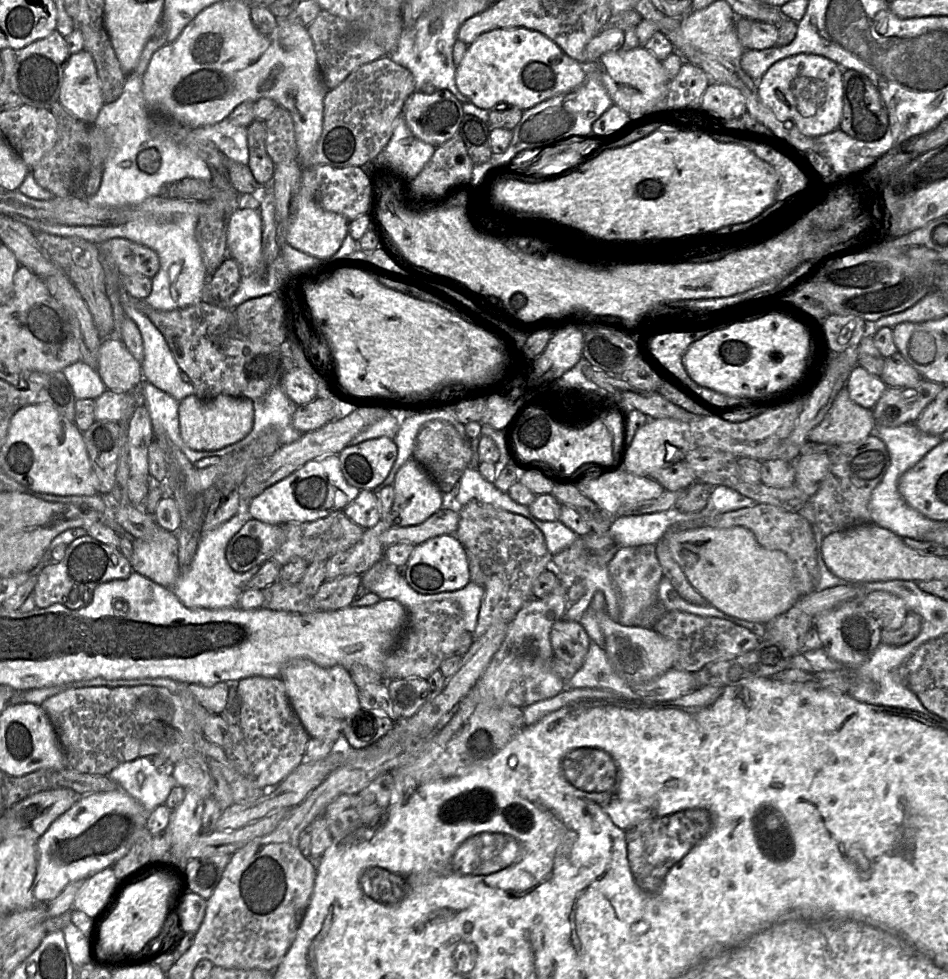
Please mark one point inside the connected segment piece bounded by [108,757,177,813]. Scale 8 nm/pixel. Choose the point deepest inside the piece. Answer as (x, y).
(139, 778)

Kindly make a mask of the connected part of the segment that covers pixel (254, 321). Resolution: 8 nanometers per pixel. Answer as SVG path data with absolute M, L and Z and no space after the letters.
M277 293L263 295L258 298L250 299L243 304L237 306L234 309L228 309L224 306L217 306L214 304L208 304L205 302L199 302L194 305L176 309L173 311L160 311L156 310L150 305L148 305L144 300L134 298L128 294L126 296L126 301L135 307L137 310L142 312L161 332L165 338L167 345L172 353L172 356L177 363L179 369L183 374L185 374L191 381L195 395L201 399L210 399L219 395L226 395L238 398L246 398L252 401L261 399L265 394L267 394L271 389L279 386L284 375L291 369L295 368L294 361L290 357L289 339L288 339L288 322L282 306L282 302Z

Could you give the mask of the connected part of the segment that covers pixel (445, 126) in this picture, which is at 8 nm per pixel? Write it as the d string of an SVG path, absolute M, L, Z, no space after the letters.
M438 90L431 94L413 92L404 103L402 115L416 138L439 147L457 133L464 113L451 92Z

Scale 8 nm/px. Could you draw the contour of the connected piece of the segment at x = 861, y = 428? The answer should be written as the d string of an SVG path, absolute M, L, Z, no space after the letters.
M843 387L822 421L808 433L808 441L837 446L859 441L875 430L872 409L863 408L851 400Z

